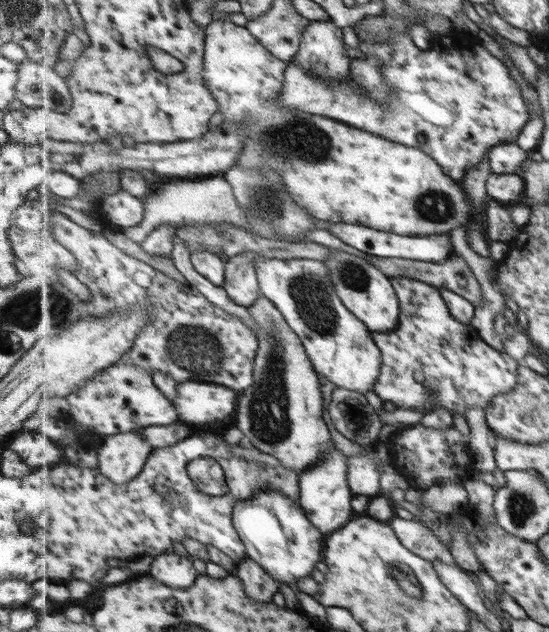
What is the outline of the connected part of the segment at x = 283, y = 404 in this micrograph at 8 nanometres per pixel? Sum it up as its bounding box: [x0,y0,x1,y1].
[236,292,334,473]

